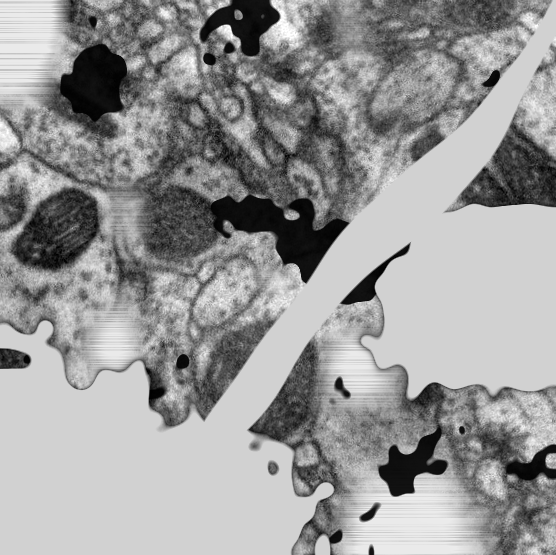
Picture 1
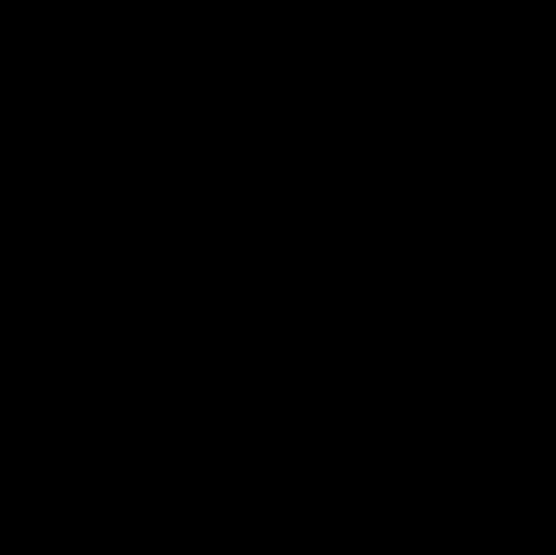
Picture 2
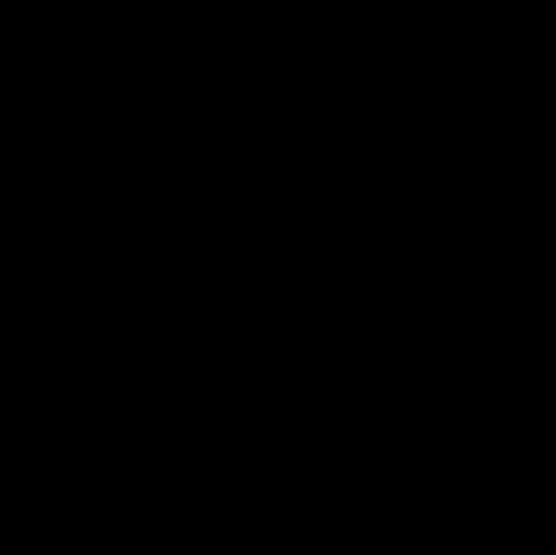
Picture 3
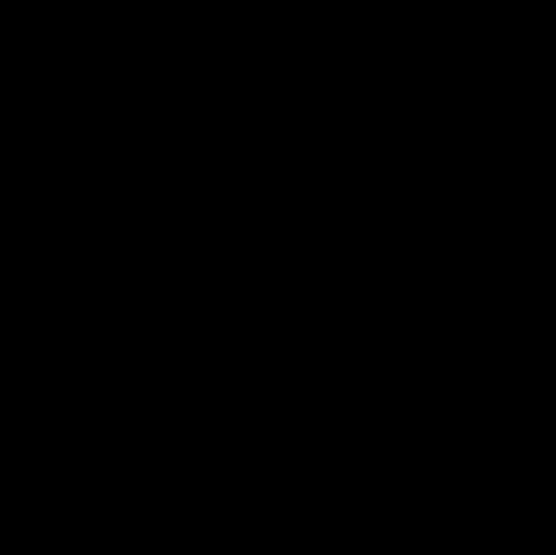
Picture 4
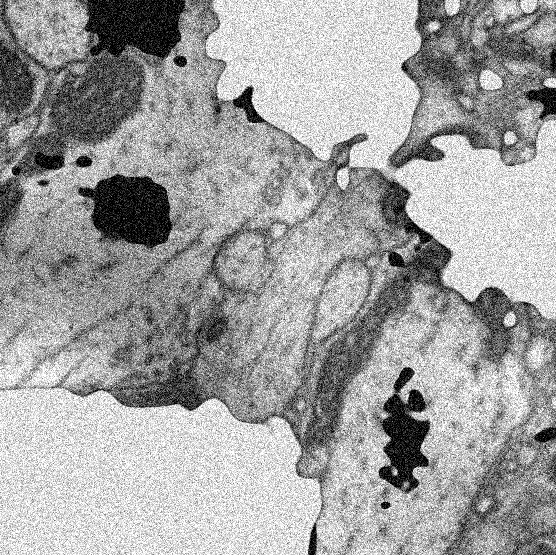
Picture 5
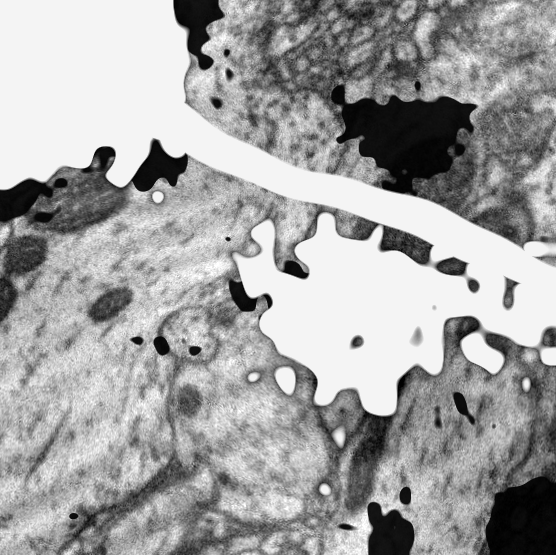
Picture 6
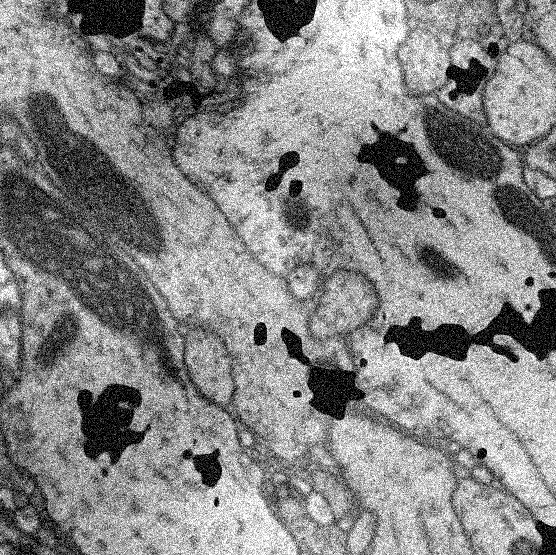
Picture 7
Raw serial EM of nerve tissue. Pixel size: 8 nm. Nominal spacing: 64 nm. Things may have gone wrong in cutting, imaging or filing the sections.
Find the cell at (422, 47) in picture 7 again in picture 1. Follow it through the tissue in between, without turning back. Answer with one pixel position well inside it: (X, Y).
(425, 69)

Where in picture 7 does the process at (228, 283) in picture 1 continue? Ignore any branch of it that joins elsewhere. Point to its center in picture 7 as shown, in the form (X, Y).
(208, 363)

